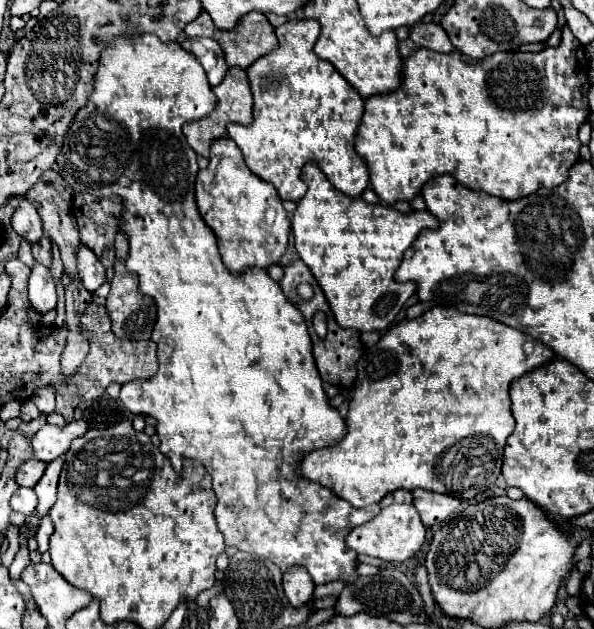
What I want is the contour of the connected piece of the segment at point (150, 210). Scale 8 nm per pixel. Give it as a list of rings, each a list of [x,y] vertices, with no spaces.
[[[144,34],[140,36],[140,40],[130,40],[130,38],[118,38],[114,44],[110,44],[100,60],[100,68],[96,72],[96,80],[94,80],[94,92],[88,100],[88,104],[78,110],[68,136],[64,140],[62,152],[58,154],[58,166],[60,166],[60,174],[62,178],[80,192],[90,192],[90,194],[98,194],[98,196],[106,196],[106,194],[120,194],[124,198],[126,204],[126,216],[124,222],[120,226],[120,230],[128,236],[130,240],[130,252],[128,252],[128,260],[126,260],[126,268],[130,272],[136,272],[140,278],[140,292],[148,294],[154,298],[156,308],[158,308],[158,318],[152,330],[152,342],[156,342],[158,346],[158,362],[160,368],[156,372],[156,376],[152,380],[134,380],[122,386],[120,392],[120,400],[126,406],[126,410],[130,410],[136,416],[152,416],[158,424],[156,424],[156,434],[160,438],[160,450],[164,456],[170,458],[172,468],[182,474],[182,460],[198,460],[206,472],[212,476],[212,484],[214,484],[214,492],[218,498],[216,504],[216,522],[220,532],[224,534],[224,544],[226,546],[234,546],[242,552],[250,552],[250,554],[258,554],[262,558],[272,560],[282,572],[286,572],[292,566],[304,566],[308,570],[308,574],[312,576],[312,582],[318,584],[328,584],[334,580],[340,580],[344,584],[352,584],[358,574],[356,574],[356,564],[358,564],[358,554],[346,546],[346,536],[350,534],[352,528],[366,524],[368,520],[376,518],[380,514],[380,506],[372,504],[366,508],[354,508],[348,502],[342,502],[336,494],[332,494],[332,490],[308,480],[308,478],[300,478],[296,474],[296,464],[310,452],[318,450],[318,448],[330,448],[336,446],[344,436],[346,436],[346,420],[340,416],[340,412],[336,408],[330,406],[328,396],[322,388],[322,380],[320,374],[316,370],[314,358],[312,358],[312,342],[310,342],[310,334],[304,322],[304,316],[298,308],[294,308],[294,304],[290,304],[286,300],[286,296],[282,294],[280,286],[268,276],[266,270],[254,268],[244,272],[242,276],[234,276],[226,270],[226,266],[222,264],[222,258],[218,254],[218,246],[216,246],[216,236],[210,228],[206,228],[206,224],[202,222],[202,218],[198,216],[198,208],[196,208],[196,200],[194,200],[194,180],[198,174],[198,164],[196,164],[196,152],[188,146],[186,138],[182,136],[182,126],[186,122],[194,122],[206,114],[210,114],[214,110],[216,104],[216,96],[206,80],[206,74],[202,72],[202,66],[198,64],[198,60],[194,60],[194,56],[190,56],[190,52],[186,52],[178,42],[162,42],[158,40],[158,36],[152,34]]]

